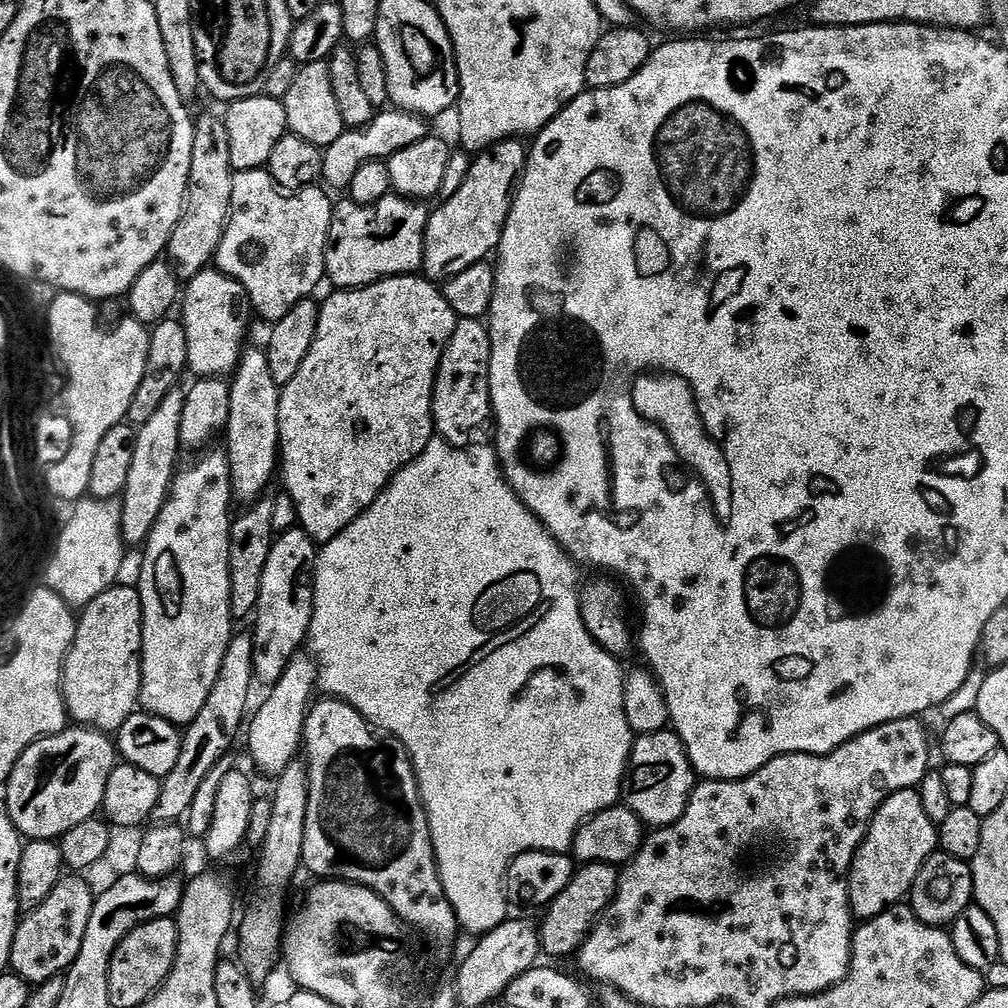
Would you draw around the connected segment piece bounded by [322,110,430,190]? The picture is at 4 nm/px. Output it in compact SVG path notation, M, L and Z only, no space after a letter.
M380 110L376 116L364 128L353 128L346 130L331 146L323 149L324 170L322 180L329 189L340 188L347 190L350 182L354 182L354 174L362 170L375 160L387 161L398 150L406 150L406 146L414 146L414 142L424 139L429 135L430 128L427 128L425 121L409 112L399 110Z

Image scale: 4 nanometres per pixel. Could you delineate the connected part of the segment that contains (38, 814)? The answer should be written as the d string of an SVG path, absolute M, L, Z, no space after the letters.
M69 726L63 732L34 742L21 754L6 785L8 813L21 837L29 841L59 841L66 830L74 830L78 822L93 819L103 809L106 782L114 767L114 744L108 740L111 739L99 730L87 726Z

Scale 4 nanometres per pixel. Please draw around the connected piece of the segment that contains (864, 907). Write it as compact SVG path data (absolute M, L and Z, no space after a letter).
M907 788L885 798L872 816L868 832L860 843L860 849L852 857L846 877L851 915L857 921L867 922L899 905L896 903L911 893L916 875L937 848L937 825L926 818L922 798L916 788Z

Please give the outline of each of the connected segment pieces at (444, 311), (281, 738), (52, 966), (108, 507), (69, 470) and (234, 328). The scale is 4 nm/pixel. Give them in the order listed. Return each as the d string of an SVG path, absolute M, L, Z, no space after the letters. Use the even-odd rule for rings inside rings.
M420 274L407 276L391 276L388 280L379 280L365 288L350 288L333 291L328 301L320 304L318 330L314 342L310 346L310 354L298 366L298 374L290 378L290 382L283 385L280 393L280 451L278 453L278 468L284 471L284 488L296 507L296 516L300 519L299 527L310 537L313 544L323 546L329 544L339 532L346 530L363 512L379 498L381 492L387 488L392 477L405 468L412 459L424 452L424 448L434 439L434 425L432 422L432 395L436 371L442 362L442 354L450 342L450 334L454 334L457 314L446 302L443 291L433 281Z
M297 654L293 658L282 678L270 689L270 694L261 704L256 714L249 719L244 734L248 754L253 764L266 776L278 776L284 773L293 762L297 752L301 751L304 735L304 722L311 701L314 680L317 681L318 668L309 655Z
M76 874L68 875L56 883L54 890L50 890L48 897L39 906L31 909L16 925L10 968L17 976L27 980L29 985L39 986L46 980L52 980L56 976L67 973L74 958L78 958L78 950L82 950L82 938L86 938L86 926L90 926L94 895L83 878Z
M84 498L71 509L71 512L72 517L69 518L68 525L61 530L56 553L48 564L46 584L73 609L82 610L87 604L94 602L98 594L102 594L119 581L116 579L124 568L126 547L124 505L116 498Z
M60 292L56 295L53 302L46 309L46 315L48 315L48 321L46 321L46 327L52 332L52 341L56 343L56 347L53 348L51 355L55 358L64 359L64 364L70 365L70 382L74 386L78 386L78 410L76 412L76 449L72 456L68 456L68 460L65 464L60 464L60 469L56 472L46 472L46 477L51 482L52 487L57 488L60 491L60 496L68 496L73 502L79 501L82 494L88 492L88 483L90 482L90 474L92 473L92 467L94 466L94 454L98 454L98 442L102 442L102 438L106 438L106 434L116 424L125 423L128 411L130 410L130 402L134 402L134 394L138 394L138 386L142 382L142 378L146 374L146 366L148 365L148 351L150 350L150 332L145 325L141 324L138 320L131 318L125 318L120 325L117 326L113 332L104 333L100 329L100 324L96 321L96 308L97 305L91 300L87 300L85 296L76 296L72 292ZM80 367L84 367L86 371L80 373Z
M205 270L187 281L186 291L182 296L184 316L182 323L186 330L186 346L188 347L188 368L196 378L228 378L240 365L240 357L246 351L244 335L248 332L248 316L250 305L246 290L236 280L231 280L219 270Z

